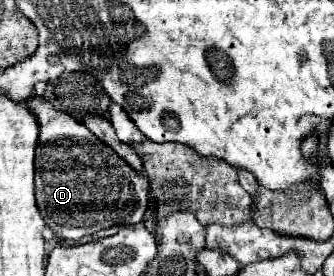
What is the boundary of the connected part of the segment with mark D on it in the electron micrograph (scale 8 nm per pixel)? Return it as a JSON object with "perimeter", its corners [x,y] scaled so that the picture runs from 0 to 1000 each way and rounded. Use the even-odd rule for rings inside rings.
{"perimeter":[[[123,348],[93,355],[87,384],[123,449],[105,572],[105,710],[135,812],[195,870],[237,870],[332,819],[422,812],[446,688],[434,630],[398,623],[326,529],[266,507],[272,478],[243,442],[165,399]]]}

